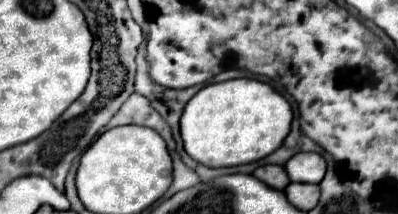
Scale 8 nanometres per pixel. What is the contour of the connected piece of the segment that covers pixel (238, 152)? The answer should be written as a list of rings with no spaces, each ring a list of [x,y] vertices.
[[[238,78],[208,84],[194,94],[184,108],[180,134],[184,140],[184,150],[196,162],[210,168],[238,166],[262,160],[278,150],[290,134],[292,118],[292,106],[270,84],[252,78]]]

